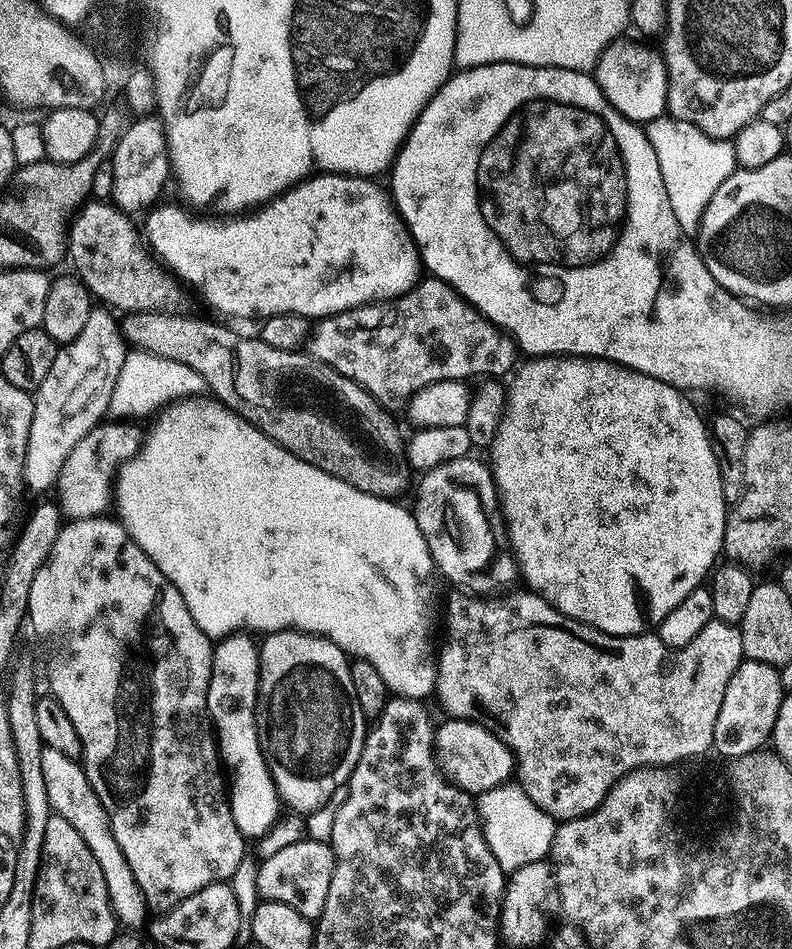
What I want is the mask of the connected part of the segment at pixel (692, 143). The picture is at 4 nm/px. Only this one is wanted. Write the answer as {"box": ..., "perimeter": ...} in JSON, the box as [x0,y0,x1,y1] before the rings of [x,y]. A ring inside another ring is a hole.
{"box":[646,114,738,233],"perimeter":[[[667,114],[649,121],[646,131],[650,146],[654,146],[654,154],[658,154],[658,164],[664,164],[662,182],[666,182],[666,194],[670,198],[674,218],[678,218],[684,232],[695,233],[700,226],[700,215],[706,210],[710,198],[714,198],[714,190],[718,190],[730,174],[738,171],[735,143],[720,140],[712,144],[712,136],[698,130],[698,126]]]}

